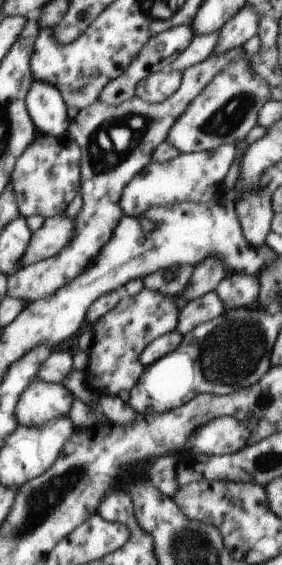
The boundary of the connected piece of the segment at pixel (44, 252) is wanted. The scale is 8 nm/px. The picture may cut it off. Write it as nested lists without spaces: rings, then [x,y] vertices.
[[[66,214],[45,218],[40,229],[32,232],[26,253],[22,256],[22,265],[54,257],[70,243],[75,234],[75,219]]]

